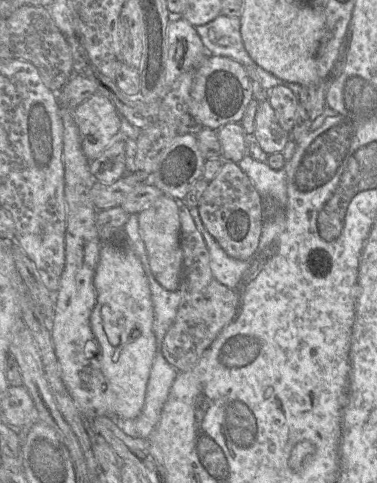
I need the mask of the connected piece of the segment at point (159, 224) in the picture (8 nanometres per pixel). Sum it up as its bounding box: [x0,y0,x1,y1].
[138,195,182,291]

